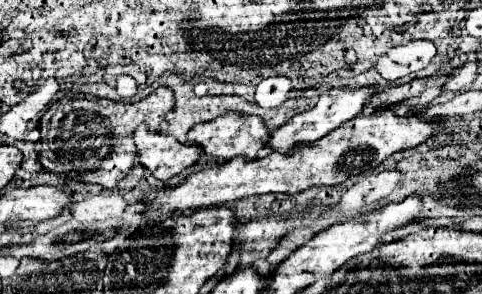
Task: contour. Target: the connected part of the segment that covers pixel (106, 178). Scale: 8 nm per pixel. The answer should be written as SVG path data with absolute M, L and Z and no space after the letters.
M159 87L137 103L63 97L53 103L39 119L39 163L43 165L43 169L59 177L63 175L65 179L97 183L113 189L117 181L121 181L137 161L137 149L133 143L133 131L137 129L137 125L147 123L147 129L157 131L159 123L173 109L173 103L175 99L169 87Z

